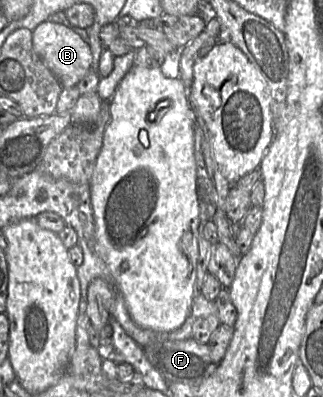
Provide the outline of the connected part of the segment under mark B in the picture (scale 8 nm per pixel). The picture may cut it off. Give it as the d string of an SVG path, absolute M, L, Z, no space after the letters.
M44 21L33 30L33 48L48 68L58 78L63 88L76 86L92 65L92 53L88 42L63 24Z

